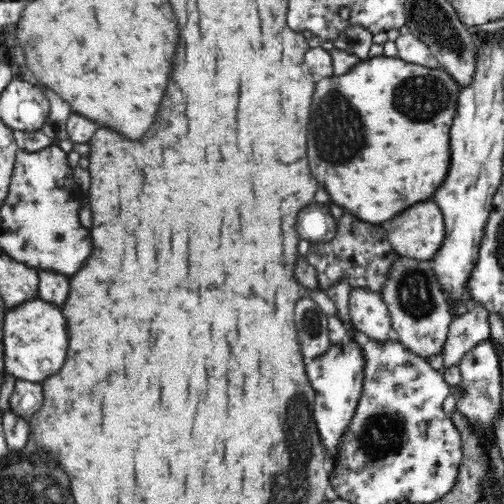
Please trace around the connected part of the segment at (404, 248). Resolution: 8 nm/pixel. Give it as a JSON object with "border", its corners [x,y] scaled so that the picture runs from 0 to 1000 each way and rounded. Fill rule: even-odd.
{"border":[[[845,397],[837,405],[813,409],[806,421],[794,421],[774,437],[766,452],[768,474],[794,510],[812,510],[829,518],[853,518],[877,488],[883,474],[883,444],[875,415],[861,399]]]}

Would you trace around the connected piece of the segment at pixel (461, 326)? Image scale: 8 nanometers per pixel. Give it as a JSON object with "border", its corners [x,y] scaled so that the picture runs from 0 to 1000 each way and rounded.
{"border":[[[942,599],[937,615],[899,633],[879,690],[877,742],[893,726],[911,726],[913,712],[958,675],[976,671],[968,639],[970,617]]]}

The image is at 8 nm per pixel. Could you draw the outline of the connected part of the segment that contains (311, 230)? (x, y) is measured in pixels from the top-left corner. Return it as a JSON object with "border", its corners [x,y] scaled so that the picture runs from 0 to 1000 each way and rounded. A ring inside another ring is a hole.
{"border":[[[615,405],[603,417],[603,456],[595,460],[595,468],[603,476],[611,476],[617,484],[631,478],[659,476],[669,458],[669,440],[659,431],[659,423],[651,417],[651,409],[643,405]]]}

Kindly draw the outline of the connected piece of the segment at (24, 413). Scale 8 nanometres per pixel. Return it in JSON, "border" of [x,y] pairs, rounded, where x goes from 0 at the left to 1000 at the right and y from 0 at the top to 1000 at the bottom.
{"border":[[[32,752],[30,768],[18,790],[18,806],[54,835],[85,798],[83,760],[62,760],[58,754]]]}

